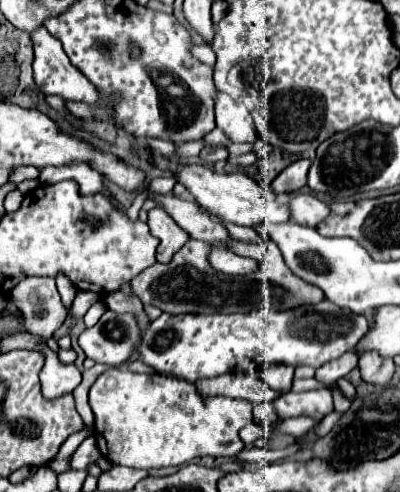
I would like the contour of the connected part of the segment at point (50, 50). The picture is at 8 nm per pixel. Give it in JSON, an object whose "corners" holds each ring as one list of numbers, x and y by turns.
{"corners":[[40,27,32,33,32,41,34,41,34,81,40,87,42,93,46,95,60,95,68,101,78,101,78,103,90,103,90,105,98,105,100,103,100,91,96,89,96,85,92,85,82,73,80,69,76,69,70,61,68,55,64,53,62,45,58,39,54,39,46,27]]}

